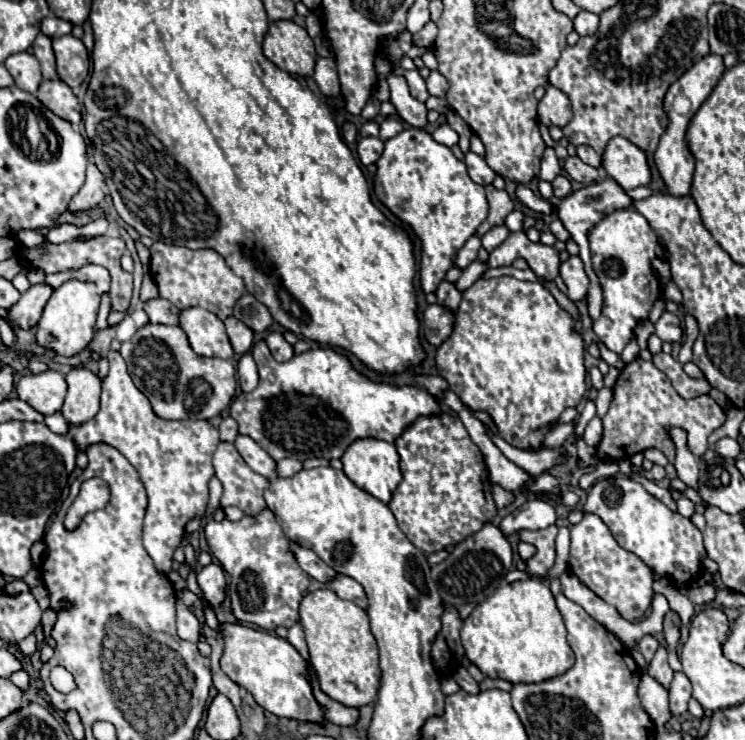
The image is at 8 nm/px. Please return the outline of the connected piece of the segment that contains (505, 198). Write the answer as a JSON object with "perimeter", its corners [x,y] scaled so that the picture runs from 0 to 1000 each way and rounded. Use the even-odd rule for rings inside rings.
{"perimeter":[[[660,249],[652,251],[652,268],[658,276],[658,286],[655,295],[642,305],[639,319],[650,319],[660,305],[674,303],[677,295],[690,284],[690,273],[685,270],[685,265],[677,257],[666,257]]]}

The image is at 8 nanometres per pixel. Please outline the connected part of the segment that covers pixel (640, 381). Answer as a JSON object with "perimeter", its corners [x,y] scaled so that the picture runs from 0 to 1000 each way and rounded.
{"perimeter":[[[862,484],[840,492],[824,519],[824,538],[816,559],[808,565],[811,586],[805,600],[800,603],[800,616],[821,624],[843,622],[856,611],[870,605],[883,605],[894,614],[899,624],[905,624],[905,603],[894,589],[897,576],[913,576],[923,584],[923,603],[934,616],[942,616],[950,608],[950,589],[966,578],[974,568],[972,554],[953,538],[937,535],[932,541],[918,541],[902,524],[899,514],[875,492]]]}

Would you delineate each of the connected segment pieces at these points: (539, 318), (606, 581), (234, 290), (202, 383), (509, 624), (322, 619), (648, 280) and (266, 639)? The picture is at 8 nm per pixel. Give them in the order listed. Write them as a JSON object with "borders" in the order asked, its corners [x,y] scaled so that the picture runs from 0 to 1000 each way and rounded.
{"borders":[[[[690,373],[644,376],[620,395],[607,454],[588,468],[585,495],[591,508],[604,519],[604,527],[615,532],[628,551],[655,557],[671,581],[671,589],[701,608],[709,603],[722,605],[736,584],[736,573],[760,551],[776,549],[787,530],[784,459],[770,449],[770,432],[725,381],[703,381]]],[[[784,692],[784,703],[768,711],[765,719],[768,719],[768,738],[765,738],[762,770],[773,781],[779,781],[779,786],[789,792],[800,805],[824,819],[838,838],[856,841],[859,835],[864,835],[878,805],[875,776],[864,765],[864,759],[848,746],[832,741],[816,711],[800,695]]],[[[207,327],[201,335],[204,354],[201,368],[215,392],[215,400],[228,405],[236,416],[247,419],[252,414],[268,414],[295,432],[311,427],[314,408],[330,395],[325,376],[319,376],[301,354],[290,338],[255,338],[250,332],[228,332],[220,327]]],[[[196,438],[161,470],[183,524],[223,568],[282,568],[303,554],[317,532],[317,497],[301,484],[266,481],[242,441]]],[[[717,781],[668,795],[623,838],[617,859],[634,897],[652,914],[687,924],[728,922],[757,911],[770,897],[768,876],[760,868],[757,838],[746,822],[738,792]]],[[[430,795],[405,808],[403,841],[408,846],[416,895],[424,905],[432,935],[470,957],[486,957],[502,949],[510,927],[510,900],[507,870],[497,854],[491,824],[470,811],[454,808],[440,795]]],[[[851,281],[824,284],[813,289],[795,311],[789,311],[795,359],[811,392],[808,427],[797,435],[803,457],[827,478],[838,473],[851,454],[851,443],[859,432],[870,430],[875,411],[889,400],[886,381],[872,362],[872,351],[881,346],[881,316],[870,305],[867,295]]],[[[279,819],[274,822],[274,832],[282,849],[298,854],[301,881],[295,895],[301,911],[306,911],[311,922],[330,930],[341,941],[341,946],[368,968],[411,976],[435,976],[432,957],[424,951],[416,932],[416,922],[411,916],[411,895],[387,865],[365,859],[365,854],[360,851],[336,849],[328,843],[295,843],[290,838],[290,830]]]]}

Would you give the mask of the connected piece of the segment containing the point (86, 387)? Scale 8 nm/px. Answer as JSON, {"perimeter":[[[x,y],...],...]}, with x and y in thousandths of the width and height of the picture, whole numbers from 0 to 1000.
{"perimeter":[[[97,497],[89,505],[91,532],[83,549],[83,559],[94,576],[123,568],[134,551],[134,511],[113,497]]]}

